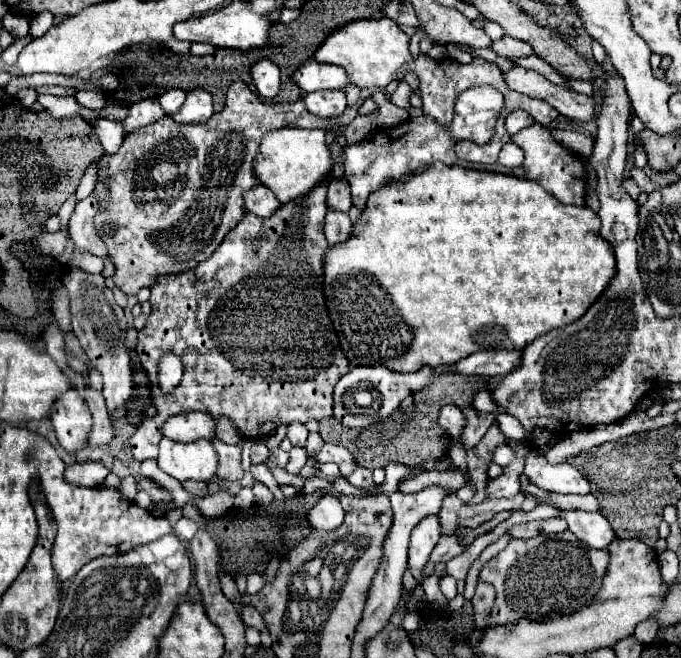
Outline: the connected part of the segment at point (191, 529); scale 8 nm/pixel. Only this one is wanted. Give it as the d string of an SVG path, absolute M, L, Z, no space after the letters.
M181 518L181 520L177 521L175 524L175 534L183 540L183 543L188 543L191 538L193 538L193 534L195 534L195 522L193 520L189 520L189 518Z

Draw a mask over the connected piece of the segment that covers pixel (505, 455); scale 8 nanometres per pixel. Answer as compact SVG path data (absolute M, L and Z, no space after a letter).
M501 444L501 446L497 446L495 452L493 452L493 462L497 462L499 466L507 466L507 462L513 460L511 456L513 456L511 448L507 448L507 444Z

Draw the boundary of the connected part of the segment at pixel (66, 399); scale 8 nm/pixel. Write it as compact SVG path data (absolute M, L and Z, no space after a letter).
M75 388L67 390L65 394L59 394L51 410L51 422L57 440L65 450L77 452L85 448L91 430L91 414L83 396Z

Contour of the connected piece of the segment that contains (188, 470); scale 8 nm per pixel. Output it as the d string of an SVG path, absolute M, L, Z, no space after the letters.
M161 438L157 464L165 474L173 476L179 482L185 480L207 482L217 472L217 454L211 442L205 438L199 438L189 444Z

